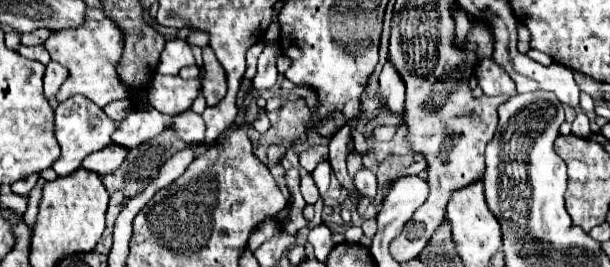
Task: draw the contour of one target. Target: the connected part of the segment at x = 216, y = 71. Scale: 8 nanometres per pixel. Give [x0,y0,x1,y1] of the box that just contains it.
[203,48,227,106]

